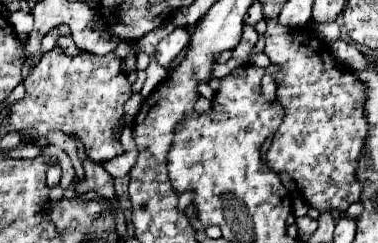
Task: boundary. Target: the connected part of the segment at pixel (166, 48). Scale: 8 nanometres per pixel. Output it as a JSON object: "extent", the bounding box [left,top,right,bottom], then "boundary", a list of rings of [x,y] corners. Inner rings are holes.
{"extent":[156,27,190,67],"boundary":[[[176,27],[166,39],[162,39],[156,47],[156,57],[160,61],[162,67],[168,67],[172,63],[172,59],[188,45],[190,35],[184,27]]]}

